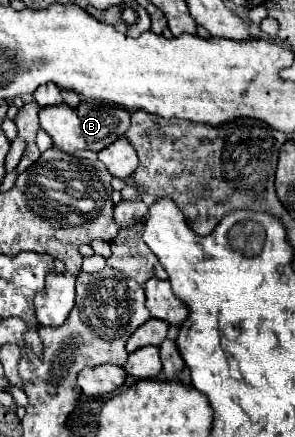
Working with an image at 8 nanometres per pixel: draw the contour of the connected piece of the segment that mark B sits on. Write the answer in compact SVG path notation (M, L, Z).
M81 101L81 105L77 107L69 107L67 103L61 103L53 107L43 107L39 111L41 129L45 129L53 139L53 145L65 153L73 153L81 149L89 149L89 151L105 149L107 145L111 145L113 141L125 135L125 131L129 129L129 117L131 117L129 111L119 105L89 103L89 101Z

